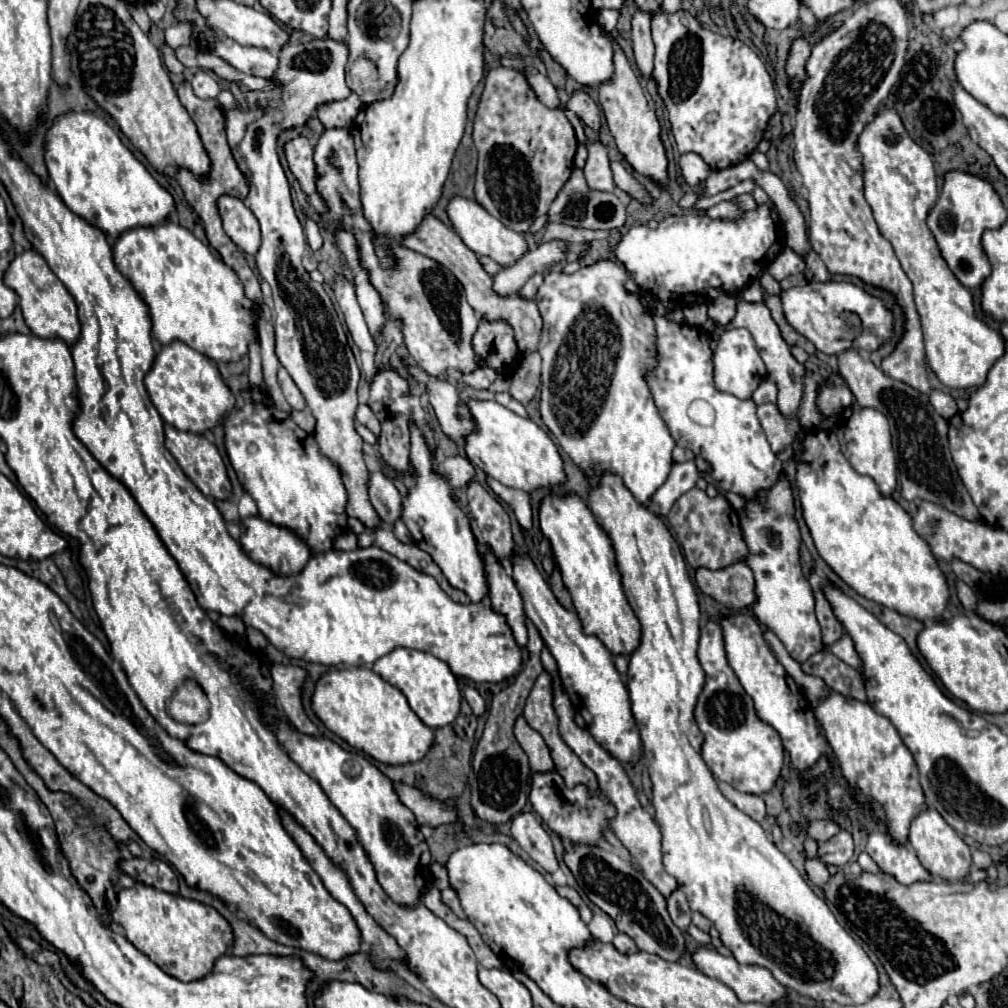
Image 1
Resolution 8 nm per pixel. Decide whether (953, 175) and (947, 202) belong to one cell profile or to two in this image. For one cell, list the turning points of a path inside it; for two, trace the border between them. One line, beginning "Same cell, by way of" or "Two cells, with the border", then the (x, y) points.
Same cell, by way of (944, 202)

